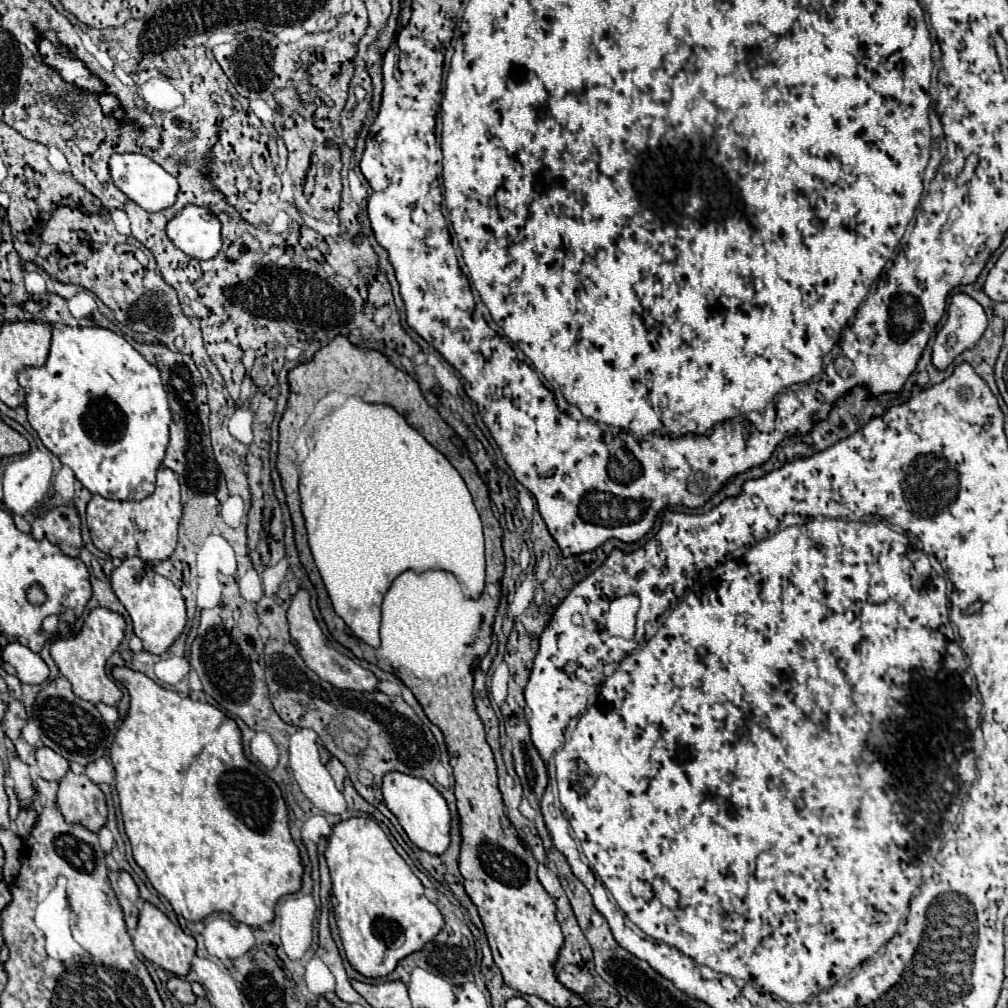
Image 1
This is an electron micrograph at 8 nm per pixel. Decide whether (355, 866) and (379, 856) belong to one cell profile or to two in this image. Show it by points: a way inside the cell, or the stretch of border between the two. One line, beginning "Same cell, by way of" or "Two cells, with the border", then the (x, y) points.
Same cell, by way of (354, 860)

